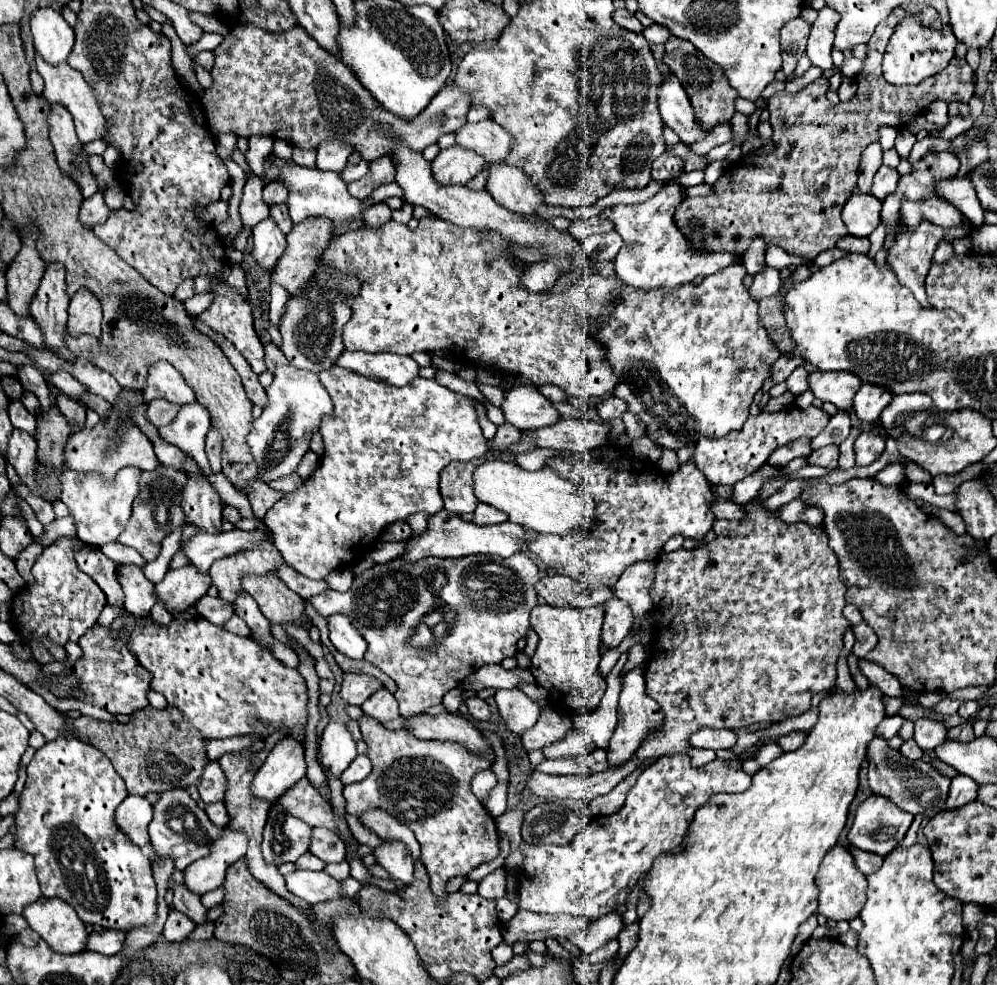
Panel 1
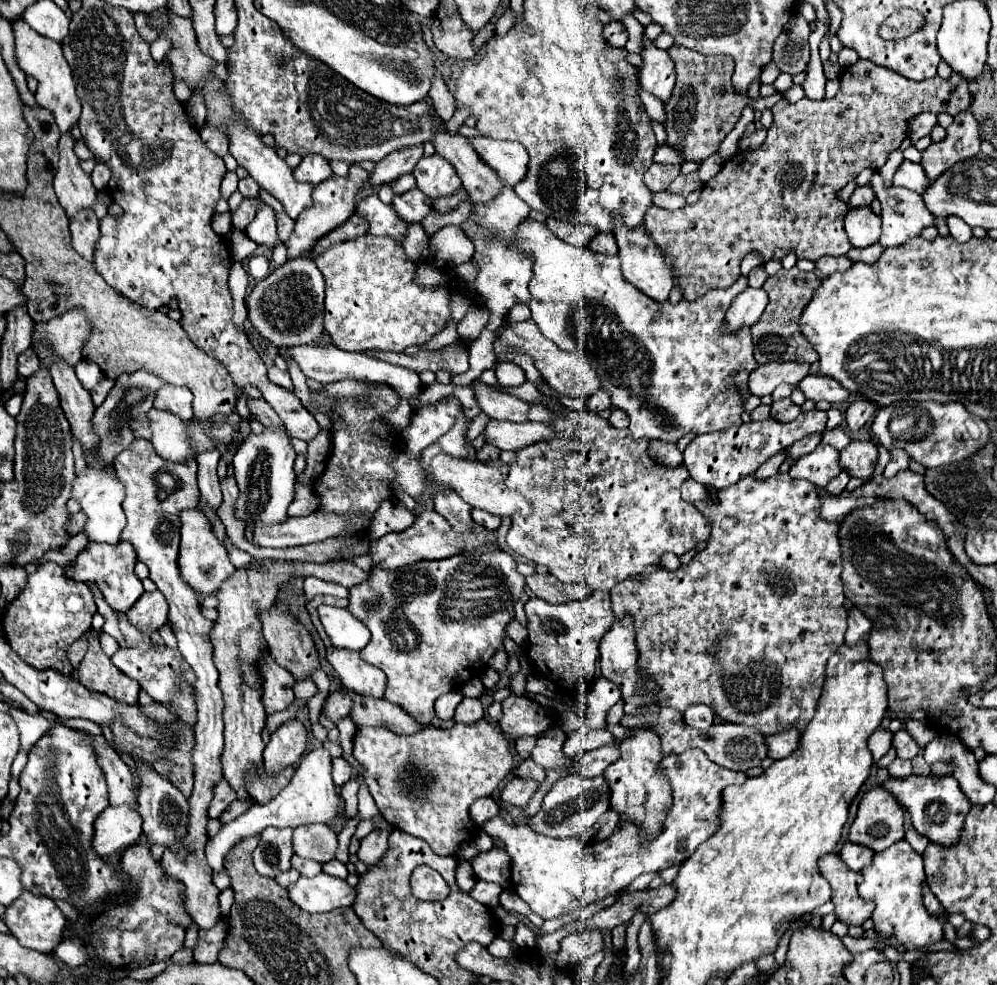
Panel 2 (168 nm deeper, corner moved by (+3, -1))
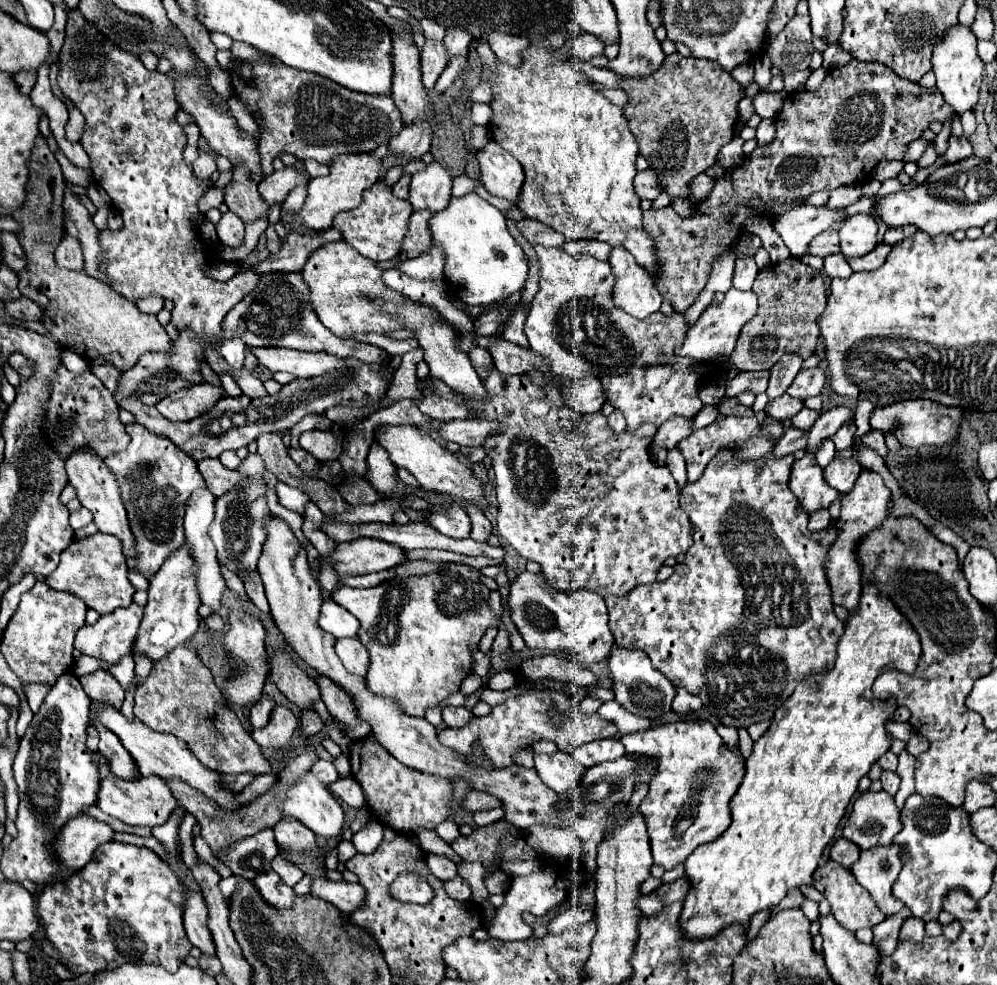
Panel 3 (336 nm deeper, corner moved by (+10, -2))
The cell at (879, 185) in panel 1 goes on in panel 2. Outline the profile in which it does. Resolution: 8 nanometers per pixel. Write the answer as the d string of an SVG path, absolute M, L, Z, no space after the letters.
M865 185L865 187L857 187L855 193L853 193L851 199L849 199L849 207L851 207L851 209L867 207L867 205L871 205L873 197L875 197L875 195L873 195L873 191L871 191L869 185Z

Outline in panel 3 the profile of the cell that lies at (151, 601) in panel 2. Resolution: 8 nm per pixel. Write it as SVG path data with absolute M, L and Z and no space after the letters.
M132 602L128 608L116 608L114 612L104 614L96 624L84 624L74 640L76 650L116 664L120 656L132 652L142 610L144 606Z

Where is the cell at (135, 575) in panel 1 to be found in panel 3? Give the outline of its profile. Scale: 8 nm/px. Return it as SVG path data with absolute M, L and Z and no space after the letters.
M96 532L94 536L74 540L62 554L58 568L46 578L54 590L70 592L86 602L100 614L114 612L116 608L128 608L132 604L134 586L128 582L128 564L122 554L122 542L112 534Z

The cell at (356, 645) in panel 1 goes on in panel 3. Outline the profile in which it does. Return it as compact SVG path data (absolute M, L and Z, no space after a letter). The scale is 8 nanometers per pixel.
M334 600L324 602L318 624L322 630L330 632L336 640L340 638L354 638L358 634L358 620L342 606L338 606Z

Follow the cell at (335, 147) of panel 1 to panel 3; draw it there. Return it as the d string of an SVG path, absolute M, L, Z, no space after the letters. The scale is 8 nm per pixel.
M282 168L282 170L276 170L274 174L266 176L260 180L258 184L258 192L264 196L264 200L268 204L274 204L274 202L284 202L288 192L300 184L306 184L310 180L308 172L304 170L296 170L296 168Z

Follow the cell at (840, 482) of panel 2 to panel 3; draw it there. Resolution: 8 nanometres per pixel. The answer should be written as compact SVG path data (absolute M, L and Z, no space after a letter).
M818 512L818 514L812 514L810 516L810 524L808 524L808 530L822 530L830 524L830 512Z

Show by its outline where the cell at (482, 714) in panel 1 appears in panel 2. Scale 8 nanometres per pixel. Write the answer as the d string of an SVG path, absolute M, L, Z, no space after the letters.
M463 699L457 705L455 717L453 717L455 723L467 723L467 725L473 725L481 719L483 719L483 707L481 707L479 699Z

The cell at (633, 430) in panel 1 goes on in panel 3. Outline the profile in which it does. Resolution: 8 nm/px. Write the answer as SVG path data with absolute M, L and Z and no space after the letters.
M614 410L614 412L608 416L608 426L610 426L614 432L624 432L624 430L626 430L626 420L624 420L622 412Z

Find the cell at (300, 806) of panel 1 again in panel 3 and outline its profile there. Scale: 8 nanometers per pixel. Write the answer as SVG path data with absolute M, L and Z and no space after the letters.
M180 644L168 656L164 656L164 660L154 664L150 676L136 690L134 714L152 730L174 734L176 738L184 740L192 754L206 768L218 774L272 774L274 770L270 762L264 758L252 736L242 728L236 714L232 714L232 710L224 704L224 696L218 686L216 694L212 694L212 688L208 686L216 686L210 670L200 664L200 660L188 648L184 648L184 644Z

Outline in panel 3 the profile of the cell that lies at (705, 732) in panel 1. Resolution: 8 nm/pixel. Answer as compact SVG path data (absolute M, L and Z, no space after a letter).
M676 686L676 698L672 702L672 710L674 712L680 712L680 714L688 714L688 712L698 712L702 708L702 702L698 700L698 696L690 694L688 690L684 688L678 688Z

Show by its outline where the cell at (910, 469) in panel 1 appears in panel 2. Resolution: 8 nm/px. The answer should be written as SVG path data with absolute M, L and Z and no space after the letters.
M889 449L889 455L891 455L891 459L889 459L887 467L885 467L887 477L893 477L897 471L909 467L909 455L903 449Z

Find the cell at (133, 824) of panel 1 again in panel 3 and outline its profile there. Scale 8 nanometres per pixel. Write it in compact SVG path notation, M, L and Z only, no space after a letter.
M80 814L76 820L68 822L68 828L60 832L54 852L60 864L70 870L80 870L90 862L100 844L114 840L114 834L116 832L106 822L88 814Z

